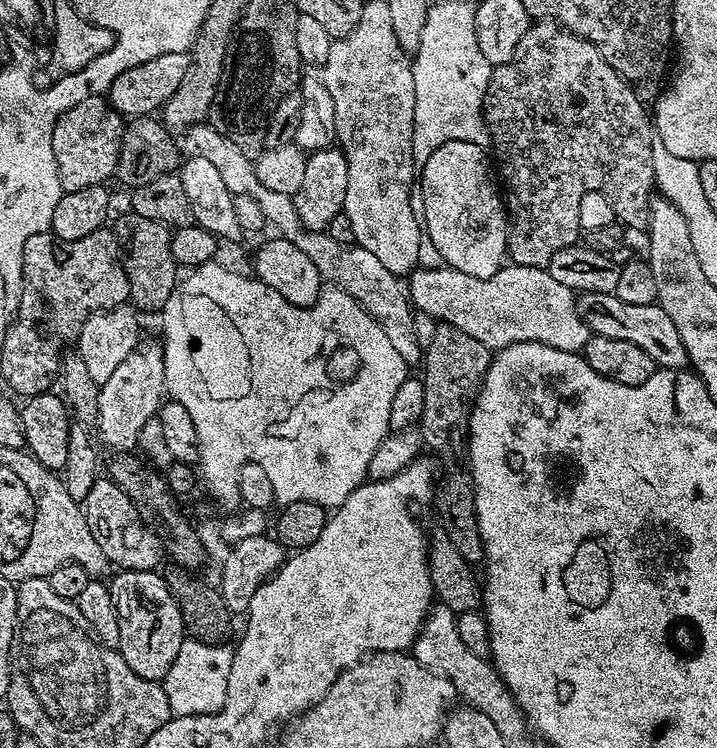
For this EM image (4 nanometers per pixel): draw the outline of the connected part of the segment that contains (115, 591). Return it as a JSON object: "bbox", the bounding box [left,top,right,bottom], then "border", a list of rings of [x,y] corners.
{"bbox":[110,570,186,681],"border":[[[120,570],[110,580],[113,605],[116,607],[118,626],[121,628],[121,640],[118,651],[138,674],[147,680],[163,681],[164,675],[174,666],[178,650],[186,638],[184,619],[178,602],[172,597],[172,591],[164,582],[159,571],[130,572]]]}

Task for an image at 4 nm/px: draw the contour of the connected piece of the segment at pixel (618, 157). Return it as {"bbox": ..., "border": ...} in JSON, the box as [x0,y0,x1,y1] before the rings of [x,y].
{"bbox":[482,18,656,268],"border":[[[540,18],[529,23],[528,32],[522,34],[522,42],[518,42],[510,62],[497,64],[493,67],[492,77],[484,95],[484,107],[482,109],[484,126],[487,135],[490,137],[490,148],[492,140],[493,149],[491,148],[491,151],[494,153],[494,160],[498,165],[499,175],[502,177],[502,188],[506,193],[508,256],[511,263],[530,266],[531,268],[544,268],[550,262],[550,258],[554,254],[558,254],[558,250],[567,248],[570,243],[568,228],[574,228],[574,230],[580,228],[578,206],[582,202],[582,194],[587,192],[601,192],[614,206],[616,219],[624,225],[625,229],[647,229],[648,206],[654,199],[654,189],[656,188],[656,171],[654,170],[654,150],[652,149],[654,120],[649,109],[647,112],[644,108],[647,108],[645,101],[636,97],[636,92],[632,85],[626,83],[616,73],[614,66],[610,66],[610,62],[606,62],[603,54],[589,40],[584,40],[581,36],[575,36],[568,29],[563,28],[561,24],[547,18]]]}

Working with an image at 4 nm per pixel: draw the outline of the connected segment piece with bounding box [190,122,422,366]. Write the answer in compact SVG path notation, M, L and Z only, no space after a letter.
M207 122L193 124L190 129L191 136L192 144L196 147L193 149L199 156L215 165L219 176L226 182L226 186L234 196L249 195L250 198L254 198L261 207L265 221L271 226L273 224L280 231L277 233L283 239L294 242L294 246L298 246L298 250L302 250L302 254L306 254L306 258L310 258L310 262L318 266L321 281L327 282L331 287L340 288L343 292L349 292L375 320L383 323L386 338L390 338L394 350L402 354L405 364L415 366L416 363L416 365L421 363L422 347L415 337L412 321L414 308L401 277L386 270L386 266L382 266L382 262L378 262L378 258L374 258L370 250L359 247L355 243L334 242L334 238L330 238L327 231L306 230L306 226L302 226L302 218L298 218L298 210L294 206L292 197L278 194L278 190L270 190L262 186L262 182L258 182L253 157L242 154L242 150L238 150L238 146L230 142L230 138L218 134L218 130L214 130L211 124Z

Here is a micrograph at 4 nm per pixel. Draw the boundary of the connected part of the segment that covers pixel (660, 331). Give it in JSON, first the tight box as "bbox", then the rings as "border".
{"bbox":[578,292,689,370],"border":[[[582,292],[578,296],[578,307],[589,333],[606,338],[622,338],[622,342],[634,342],[634,346],[650,354],[657,369],[684,370],[689,367],[686,346],[682,346],[682,338],[678,338],[678,330],[674,322],[670,322],[670,314],[666,314],[659,304],[633,306],[630,302],[618,299],[615,292]]]}

